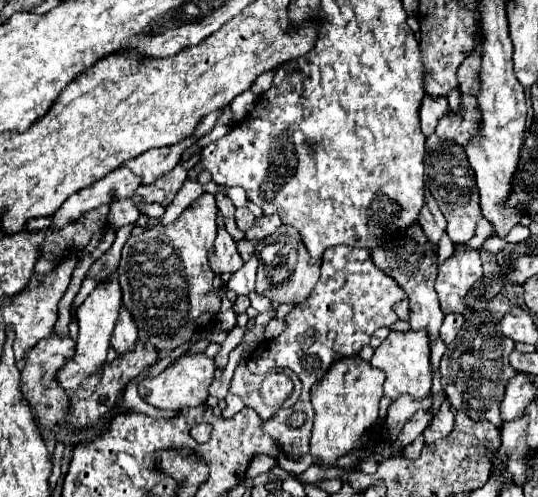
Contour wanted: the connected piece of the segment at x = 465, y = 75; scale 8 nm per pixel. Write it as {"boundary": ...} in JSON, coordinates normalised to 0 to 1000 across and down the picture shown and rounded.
{"boundary":[[[885,78],[885,99],[881,107],[855,131],[851,139],[851,163],[855,163],[855,183],[870,191],[885,191],[892,179],[888,163],[888,139],[892,139],[892,103],[896,103],[896,78]]]}

